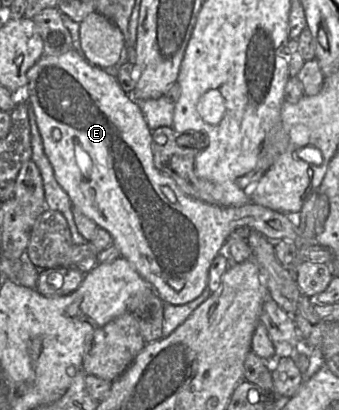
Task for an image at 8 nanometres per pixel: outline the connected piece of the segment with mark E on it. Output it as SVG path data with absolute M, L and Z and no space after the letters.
M71 49L60 55L43 55L27 71L27 79L25 100L26 103L30 103L33 108L37 127L42 138L44 152L53 167L56 181L69 196L72 206L79 209L82 214L94 221L98 227L110 233L112 236L112 243L118 248L120 256L129 261L133 268L150 284L164 303L170 303L172 305L186 304L197 298L207 288L208 272L211 263L219 253L224 252L226 240L237 227L248 226L251 230L260 232L267 239L274 242L279 240L298 241L297 229L287 214L273 211L254 203L248 203L240 207L212 205L185 194L172 178L164 175L154 166L151 145L152 130L147 125L144 114L135 100L122 90L116 77L109 75L103 68L90 64L78 51Z

